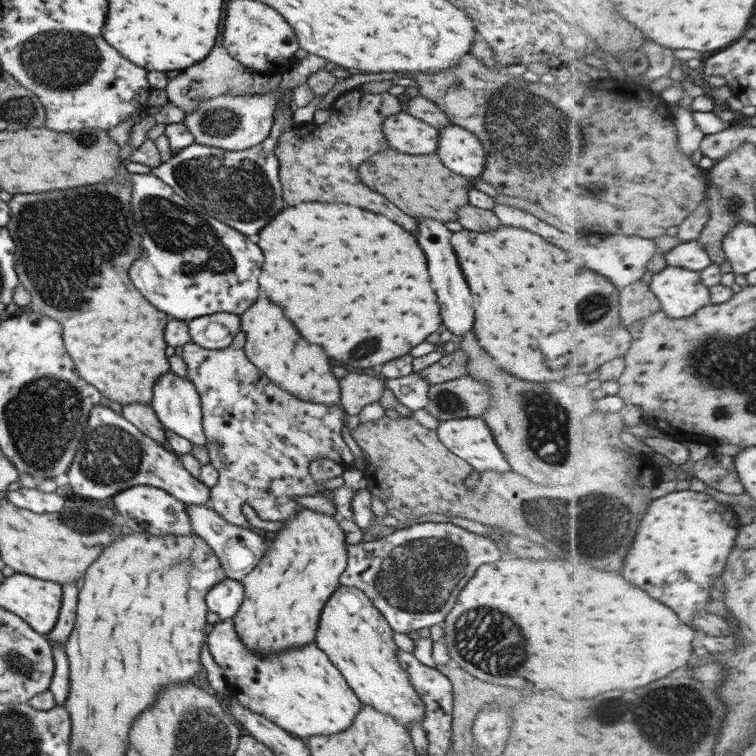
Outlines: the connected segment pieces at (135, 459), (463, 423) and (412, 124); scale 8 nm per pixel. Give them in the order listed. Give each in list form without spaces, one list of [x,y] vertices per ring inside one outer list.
[[[100,403],[89,412],[83,441],[67,476],[75,494],[91,499],[104,500],[142,485],[161,488],[184,504],[209,507],[209,487],[184,468],[178,455],[140,432],[122,413]]]
[[[481,417],[440,421],[437,433],[441,443],[449,451],[469,462],[476,471],[503,473],[511,470]]]
[[[400,111],[383,120],[383,131],[390,148],[406,154],[432,154],[436,152],[439,129],[427,122]]]

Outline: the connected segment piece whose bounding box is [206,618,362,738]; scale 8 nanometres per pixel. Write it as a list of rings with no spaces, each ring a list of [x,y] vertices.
[[[234,619],[220,620],[207,636],[209,651],[224,671],[229,696],[237,698],[243,706],[261,714],[282,730],[298,738],[316,734],[336,734],[346,730],[362,708],[342,674],[334,668],[327,654],[317,644],[289,648],[261,657],[255,655],[236,632]]]

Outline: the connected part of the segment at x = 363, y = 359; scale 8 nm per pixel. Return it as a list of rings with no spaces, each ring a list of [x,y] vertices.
[[[306,202],[306,204],[298,204],[298,206],[282,210],[270,224],[266,224],[266,228],[258,234],[258,246],[264,250],[264,264],[262,264],[262,274],[260,274],[262,290],[266,292],[266,296],[270,296],[270,300],[280,302],[278,306],[286,312],[286,316],[298,328],[302,338],[306,338],[310,344],[322,346],[326,350],[326,354],[334,360],[348,362],[348,366],[354,366],[354,368],[372,368],[378,364],[384,365],[390,360],[409,354],[414,346],[422,344],[430,334],[434,334],[442,326],[440,306],[438,306],[436,294],[430,286],[428,266],[426,266],[426,258],[424,258],[422,248],[416,244],[416,238],[410,232],[406,232],[402,226],[388,220],[386,216],[378,216],[374,212],[354,208],[348,204]]]

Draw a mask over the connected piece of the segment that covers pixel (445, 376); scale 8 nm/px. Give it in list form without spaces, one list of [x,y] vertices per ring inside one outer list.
[[[455,350],[452,354],[444,355],[437,364],[423,368],[419,375],[430,385],[443,383],[467,374],[466,369],[470,359],[466,353]]]

